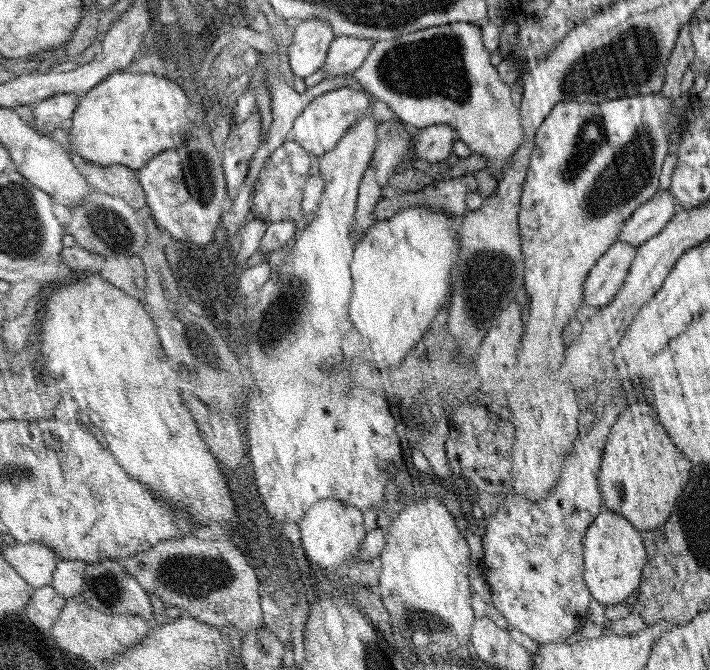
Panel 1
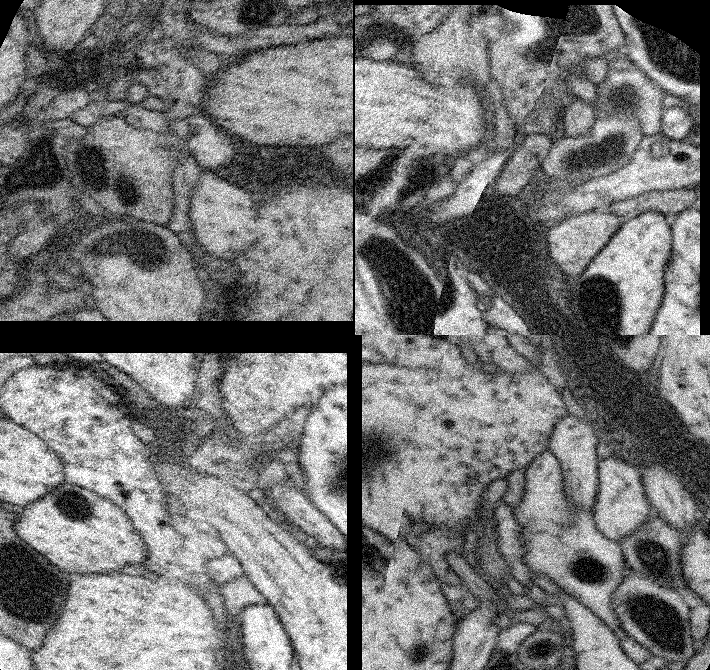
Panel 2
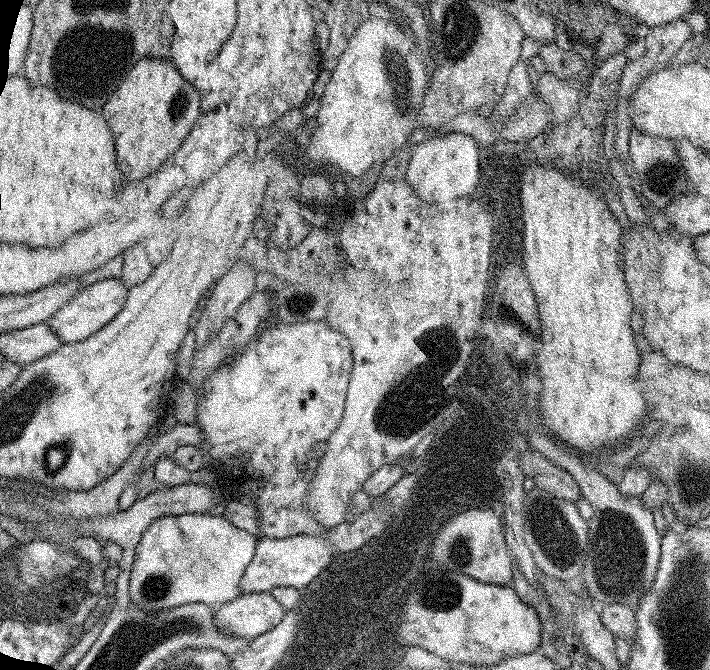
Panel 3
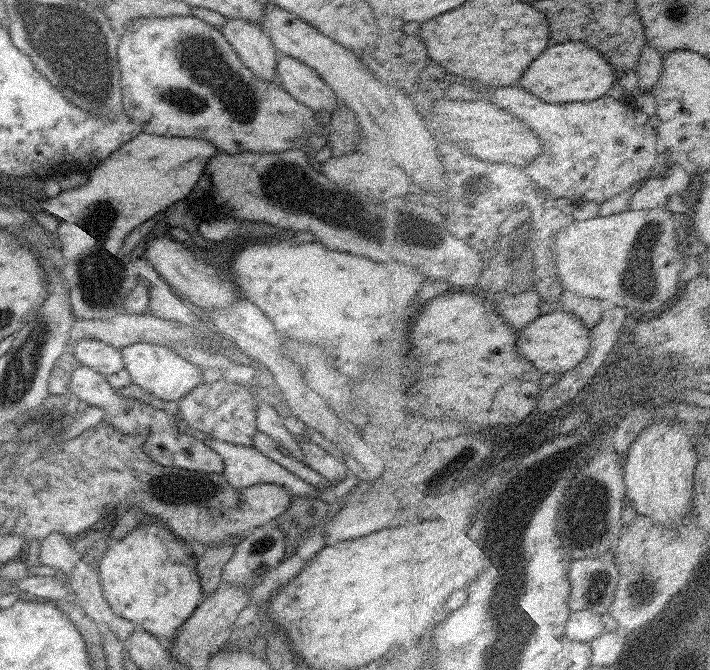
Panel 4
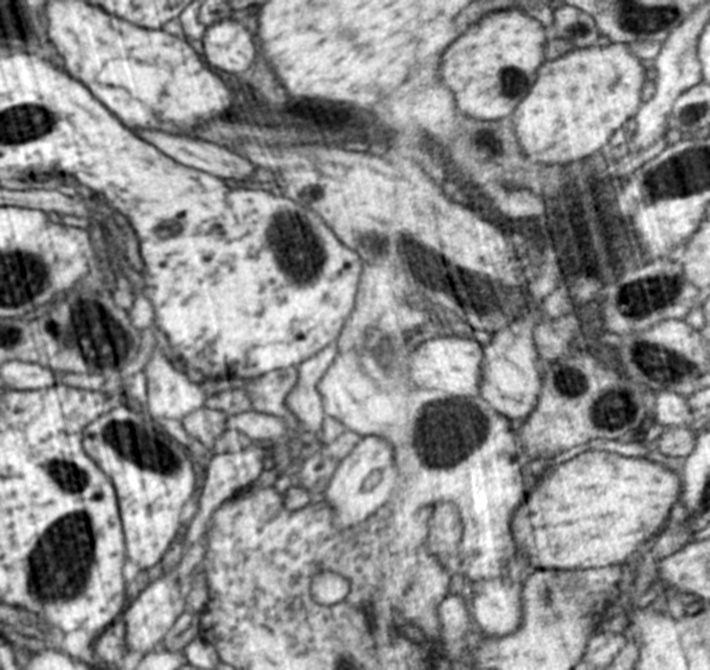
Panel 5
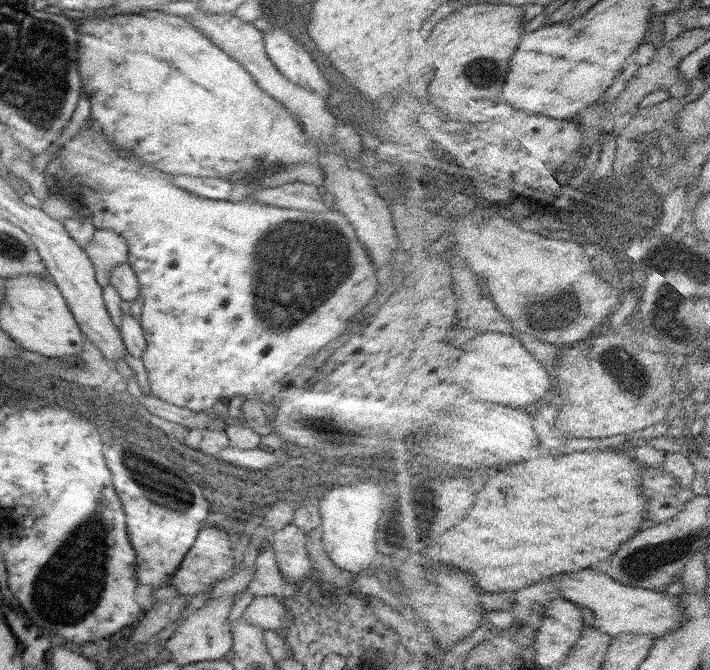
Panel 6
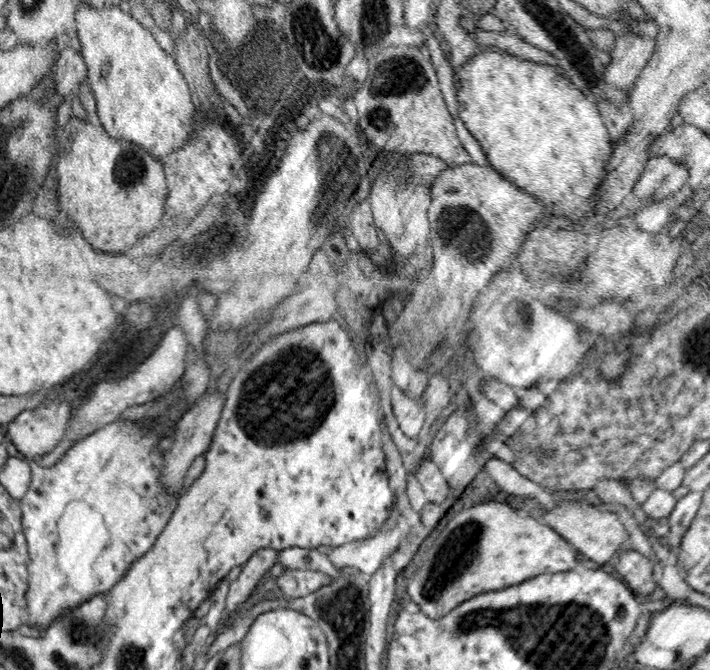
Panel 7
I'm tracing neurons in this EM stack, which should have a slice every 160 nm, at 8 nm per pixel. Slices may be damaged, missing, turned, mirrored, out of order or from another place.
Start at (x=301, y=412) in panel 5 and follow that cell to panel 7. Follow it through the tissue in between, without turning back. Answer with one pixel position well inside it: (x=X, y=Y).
(x=409, y=413)

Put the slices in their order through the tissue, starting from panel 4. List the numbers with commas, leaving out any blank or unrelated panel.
4, 1, 3, 2, 6, 7, 5

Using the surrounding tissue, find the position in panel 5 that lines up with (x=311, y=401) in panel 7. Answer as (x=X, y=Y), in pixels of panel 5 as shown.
(x=295, y=269)

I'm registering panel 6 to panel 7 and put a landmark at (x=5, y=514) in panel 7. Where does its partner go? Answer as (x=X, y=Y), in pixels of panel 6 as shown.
(x=171, y=0)

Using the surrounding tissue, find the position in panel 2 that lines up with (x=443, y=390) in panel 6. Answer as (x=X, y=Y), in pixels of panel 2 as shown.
(x=297, y=237)

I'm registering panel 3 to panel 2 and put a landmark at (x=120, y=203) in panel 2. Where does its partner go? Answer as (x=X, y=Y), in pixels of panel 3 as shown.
(x=439, y=79)

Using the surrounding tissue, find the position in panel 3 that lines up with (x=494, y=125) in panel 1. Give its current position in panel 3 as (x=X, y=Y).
(x=153, y=486)

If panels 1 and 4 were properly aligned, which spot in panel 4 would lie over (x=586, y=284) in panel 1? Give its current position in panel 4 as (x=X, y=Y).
(x=299, y=94)

